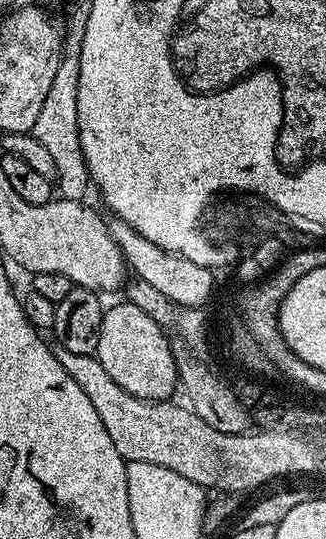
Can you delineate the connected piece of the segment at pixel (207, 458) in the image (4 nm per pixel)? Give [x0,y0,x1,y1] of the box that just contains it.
[56,348,279,493]

